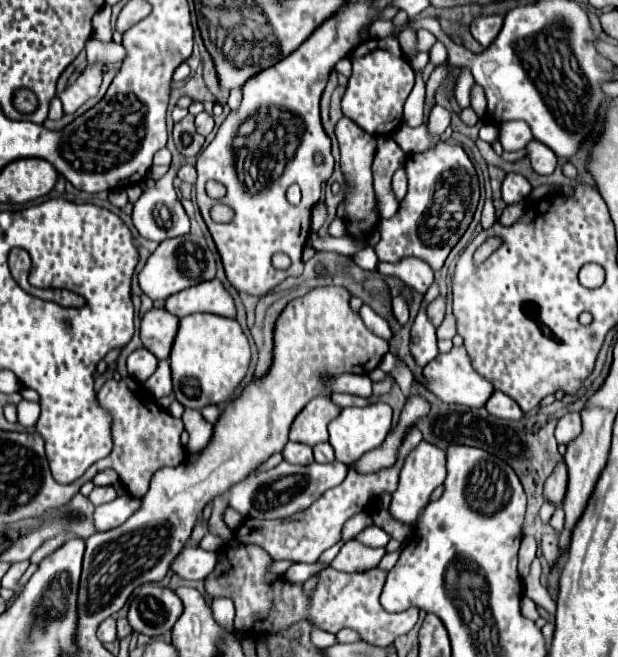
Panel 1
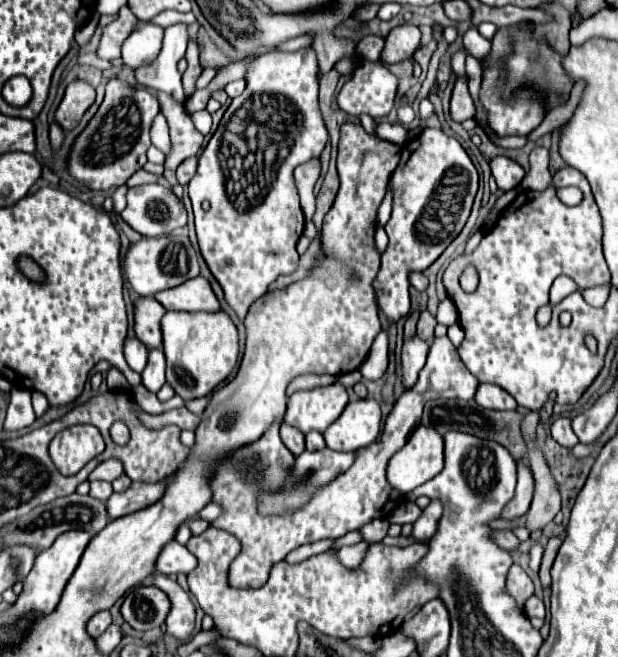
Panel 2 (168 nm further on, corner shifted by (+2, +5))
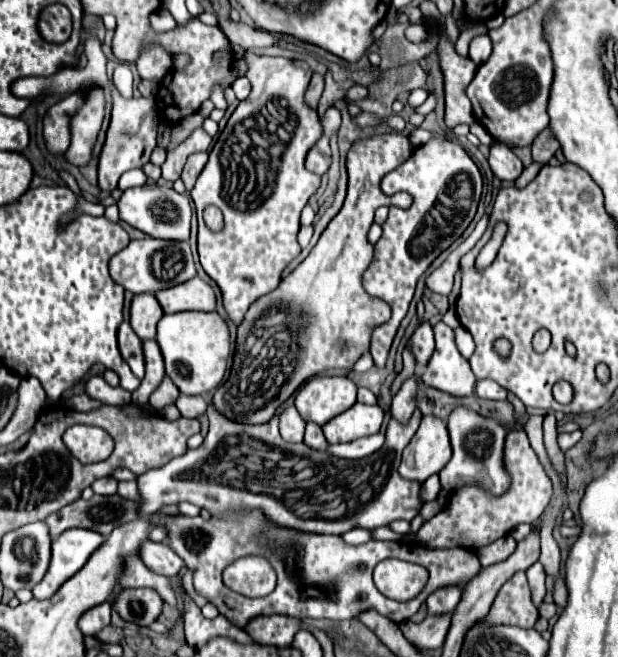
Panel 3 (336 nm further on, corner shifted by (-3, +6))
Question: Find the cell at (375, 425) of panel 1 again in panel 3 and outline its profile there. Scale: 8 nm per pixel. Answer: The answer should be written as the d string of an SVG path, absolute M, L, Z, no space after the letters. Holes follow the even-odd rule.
M356 403L346 413L330 419L322 427L322 431L330 445L348 443L348 441L378 433L382 419L384 419L384 411L380 409L380 405Z

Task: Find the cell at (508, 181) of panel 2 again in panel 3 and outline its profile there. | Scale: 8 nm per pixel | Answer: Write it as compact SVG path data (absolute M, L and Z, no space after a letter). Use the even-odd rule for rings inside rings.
M502 143L490 145L488 163L490 163L492 173L502 181L516 181L524 169L522 161L512 153L512 149Z

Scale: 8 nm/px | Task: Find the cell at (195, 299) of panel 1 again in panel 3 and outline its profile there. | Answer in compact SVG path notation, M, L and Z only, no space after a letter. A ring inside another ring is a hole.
M194 277L186 283L162 289L154 293L158 303L162 305L164 313L178 313L178 311L214 311L216 309L216 295L208 283L200 277Z

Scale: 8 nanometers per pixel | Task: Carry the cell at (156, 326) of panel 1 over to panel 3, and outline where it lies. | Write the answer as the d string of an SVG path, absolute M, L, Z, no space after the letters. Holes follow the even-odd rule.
M134 295L130 307L130 327L142 341L156 337L156 323L162 319L162 315L162 307L154 295Z

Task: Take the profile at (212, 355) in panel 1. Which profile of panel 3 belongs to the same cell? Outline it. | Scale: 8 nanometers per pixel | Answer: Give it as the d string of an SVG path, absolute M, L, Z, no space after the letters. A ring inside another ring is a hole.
M182 311L174 315L164 315L158 321L156 341L160 345L166 375L184 395L206 395L214 391L227 370L227 363L232 353L232 342L228 325L216 313L204 311Z

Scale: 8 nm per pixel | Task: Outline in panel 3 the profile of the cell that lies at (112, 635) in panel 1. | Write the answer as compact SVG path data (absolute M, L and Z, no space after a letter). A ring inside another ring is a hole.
M104 601L102 605L96 605L96 607L92 607L92 609L88 609L88 611L80 617L80 621L78 621L80 631L86 633L86 635L94 635L94 633L100 631L102 627L110 625L110 611L112 611L112 607L110 607L108 601Z

